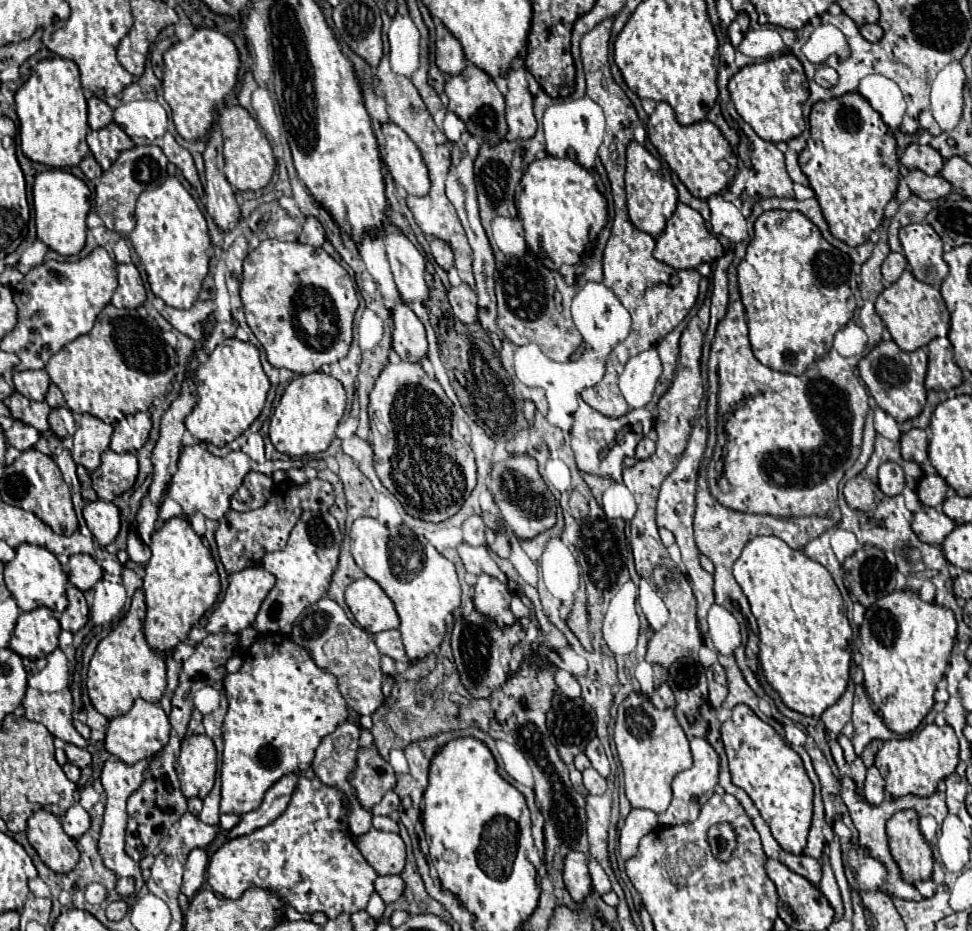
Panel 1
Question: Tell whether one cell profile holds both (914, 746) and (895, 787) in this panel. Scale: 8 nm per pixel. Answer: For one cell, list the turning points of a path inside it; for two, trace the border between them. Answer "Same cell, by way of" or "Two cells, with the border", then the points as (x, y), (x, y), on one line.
Same cell, by way of (904, 750), (906, 769), (895, 775)

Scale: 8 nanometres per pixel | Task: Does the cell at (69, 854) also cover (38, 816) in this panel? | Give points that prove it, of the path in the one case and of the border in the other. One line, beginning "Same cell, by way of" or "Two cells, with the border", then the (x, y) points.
Same cell, by way of (69, 851)

